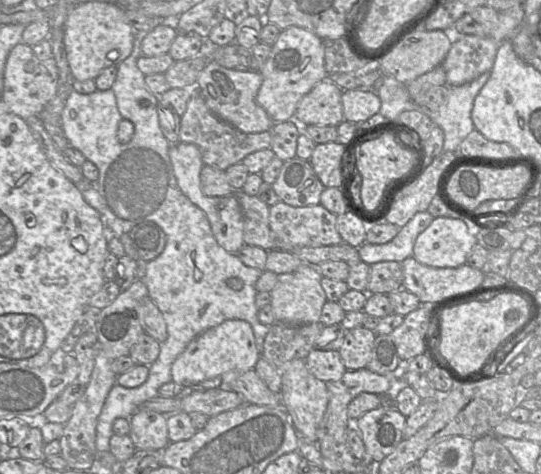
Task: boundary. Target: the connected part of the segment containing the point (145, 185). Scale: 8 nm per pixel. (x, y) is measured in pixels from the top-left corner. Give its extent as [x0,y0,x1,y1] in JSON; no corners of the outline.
[60,17,270,452]

